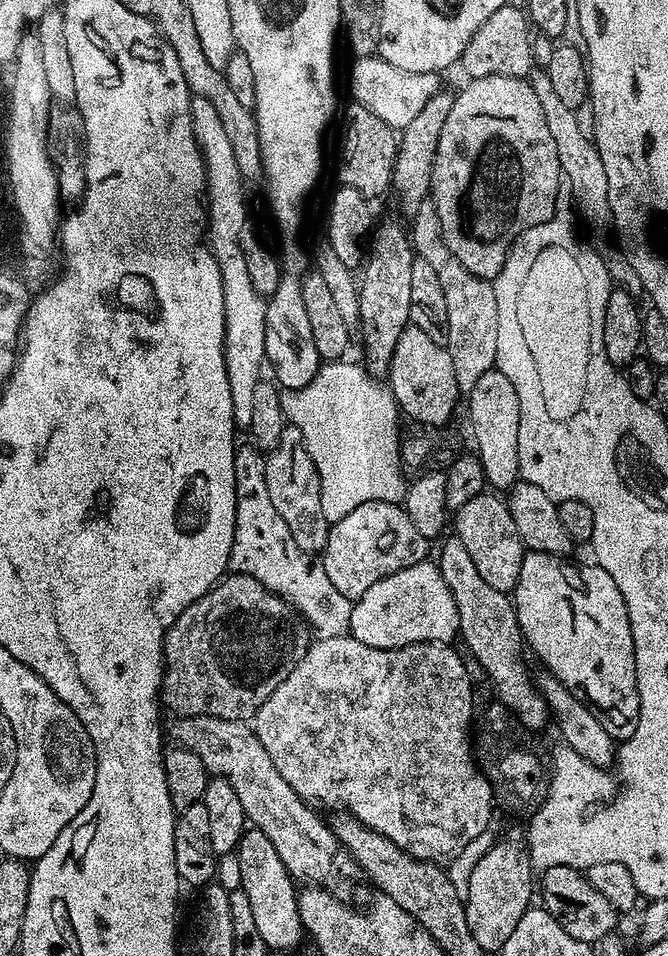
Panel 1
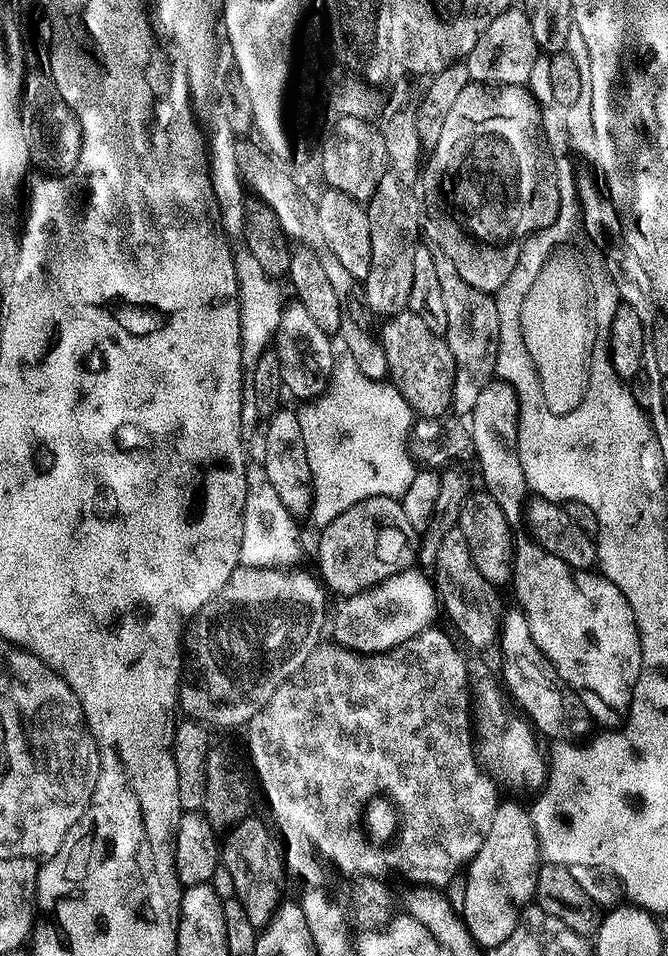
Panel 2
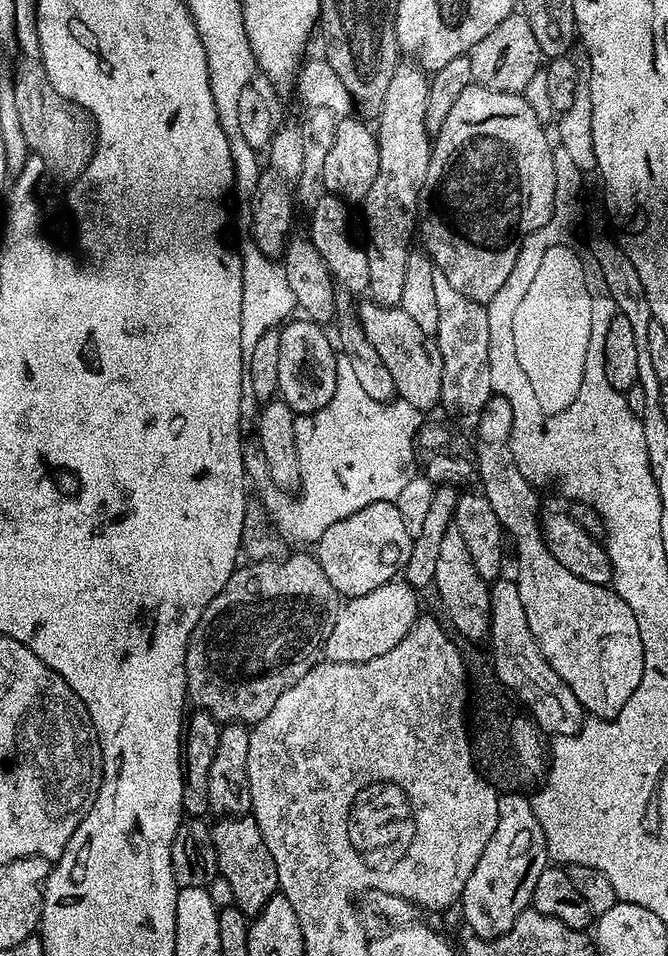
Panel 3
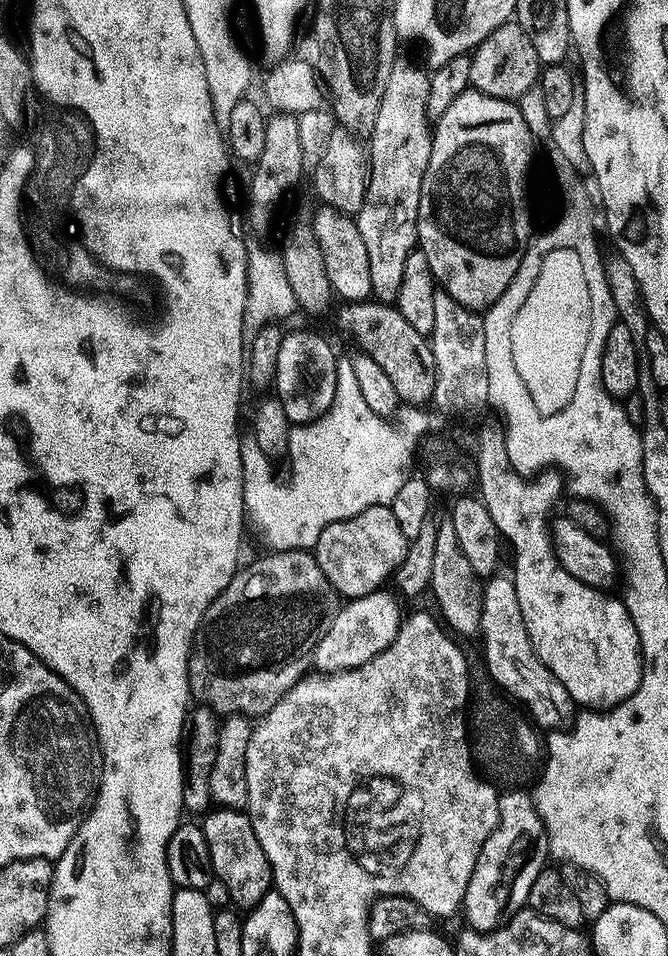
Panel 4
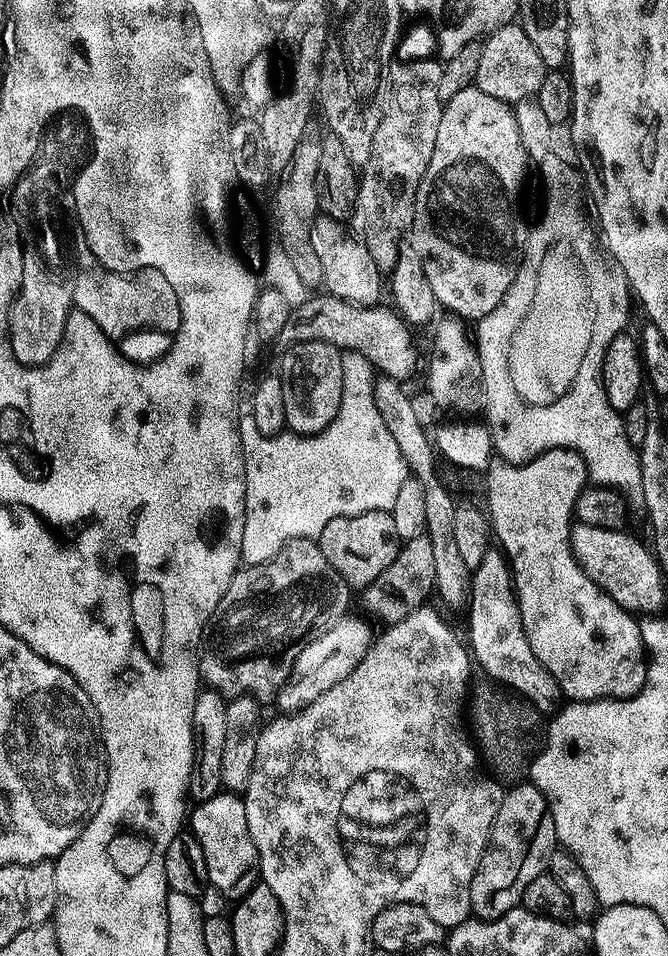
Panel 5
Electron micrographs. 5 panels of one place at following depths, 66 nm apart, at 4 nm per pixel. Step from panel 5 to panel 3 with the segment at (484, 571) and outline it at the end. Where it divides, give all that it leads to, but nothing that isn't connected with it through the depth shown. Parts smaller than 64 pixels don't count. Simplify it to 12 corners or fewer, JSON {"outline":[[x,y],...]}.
{"outline":[[515,579],[491,585],[490,663],[549,737],[586,723],[530,634]]}

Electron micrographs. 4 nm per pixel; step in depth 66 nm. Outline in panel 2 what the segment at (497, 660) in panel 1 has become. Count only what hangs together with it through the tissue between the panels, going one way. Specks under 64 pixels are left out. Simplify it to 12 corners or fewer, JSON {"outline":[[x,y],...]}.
{"outline":[[459,528],[438,546],[434,587],[469,649],[497,643],[498,588]]}

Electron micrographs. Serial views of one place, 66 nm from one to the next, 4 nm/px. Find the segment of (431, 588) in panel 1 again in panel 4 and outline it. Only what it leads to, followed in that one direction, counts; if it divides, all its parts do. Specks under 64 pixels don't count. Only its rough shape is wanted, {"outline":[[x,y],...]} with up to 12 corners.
{"outline":[[386,590],[348,600],[311,663],[331,674],[374,658],[398,634]]}

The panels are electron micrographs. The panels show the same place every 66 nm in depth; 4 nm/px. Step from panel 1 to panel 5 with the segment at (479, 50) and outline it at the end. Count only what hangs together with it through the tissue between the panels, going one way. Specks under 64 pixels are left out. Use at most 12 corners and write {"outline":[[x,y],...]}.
{"outline":[[519,23],[489,32],[474,84],[509,106],[546,69]]}

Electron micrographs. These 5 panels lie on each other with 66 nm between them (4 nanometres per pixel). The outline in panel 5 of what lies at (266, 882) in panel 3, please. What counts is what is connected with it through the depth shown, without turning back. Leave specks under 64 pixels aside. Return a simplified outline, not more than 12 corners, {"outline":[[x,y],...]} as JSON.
{"outline":[[239,795],[190,812],[211,887],[238,902],[261,883]]}

